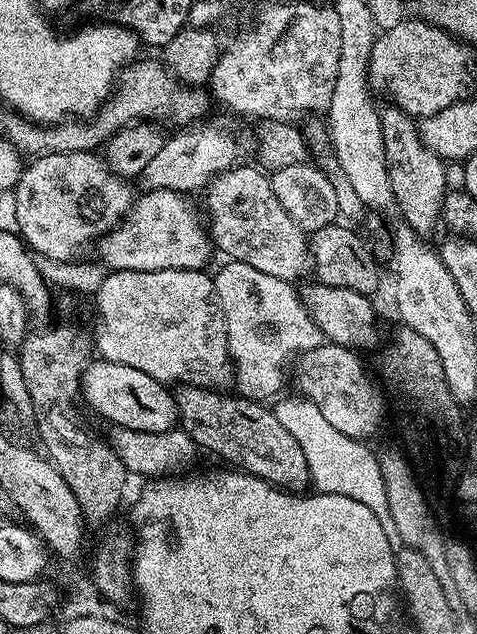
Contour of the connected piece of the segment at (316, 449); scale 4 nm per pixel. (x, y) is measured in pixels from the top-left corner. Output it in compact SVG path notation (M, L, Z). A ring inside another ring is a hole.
M283 399L274 404L273 410L281 424L296 438L297 444L305 453L308 462L310 482L316 492L325 495L353 497L353 501L361 501L366 505L373 517L381 521L381 529L385 529L385 537L395 545L399 543L399 534L393 525L393 517L389 513L389 497L385 497L385 477L381 477L379 456L366 447L363 439L354 439L337 429L325 417L325 413L311 399Z

